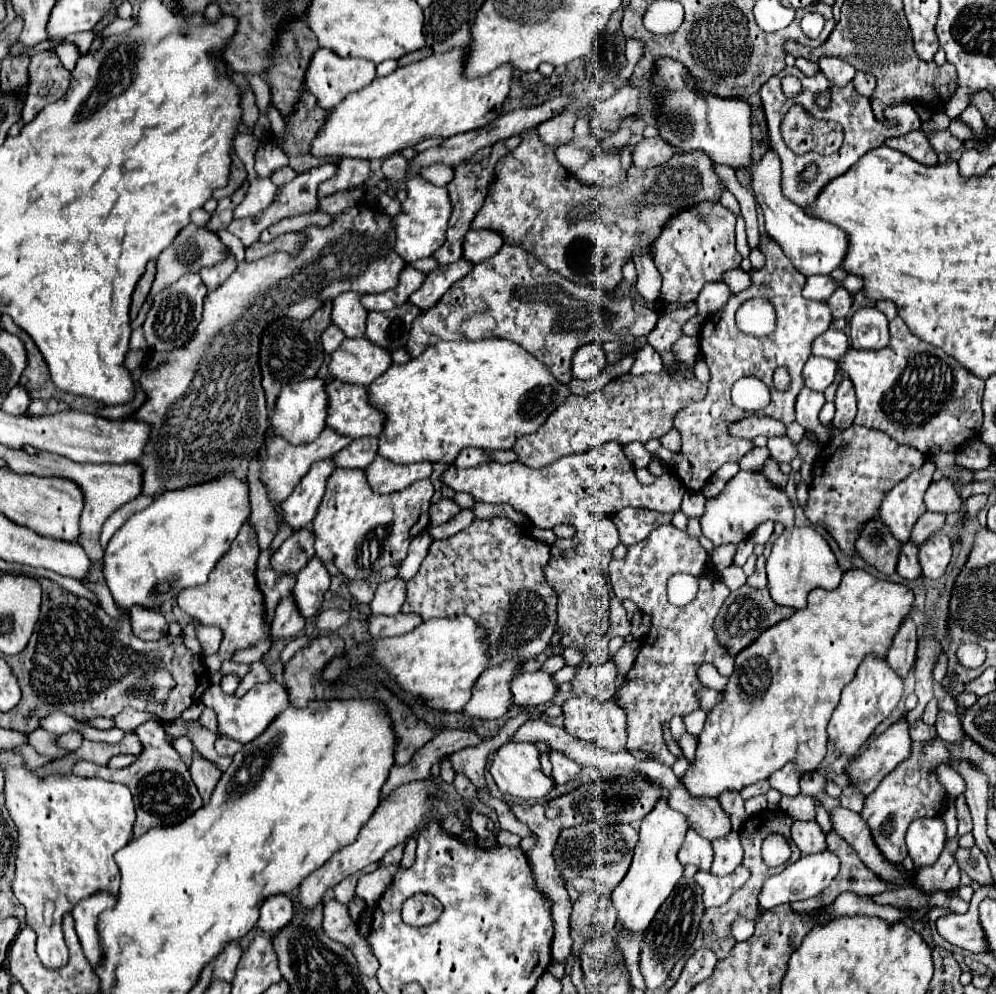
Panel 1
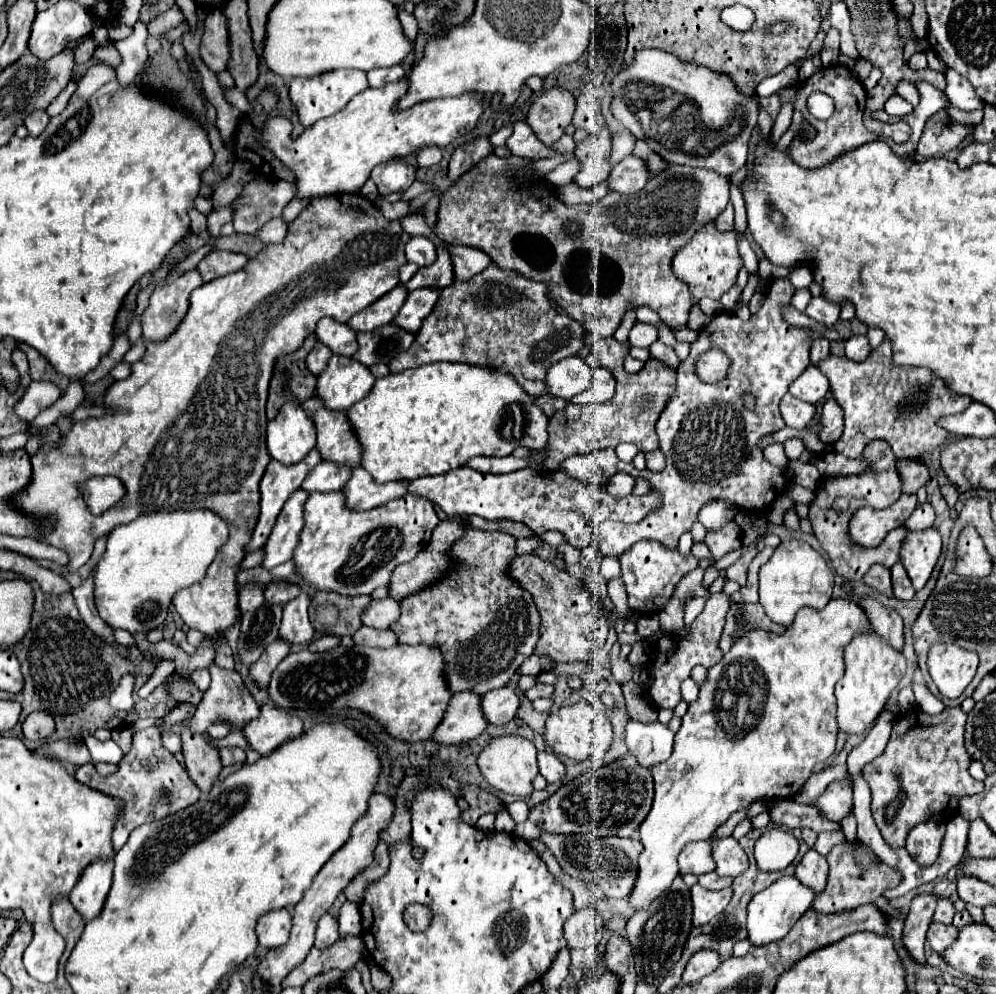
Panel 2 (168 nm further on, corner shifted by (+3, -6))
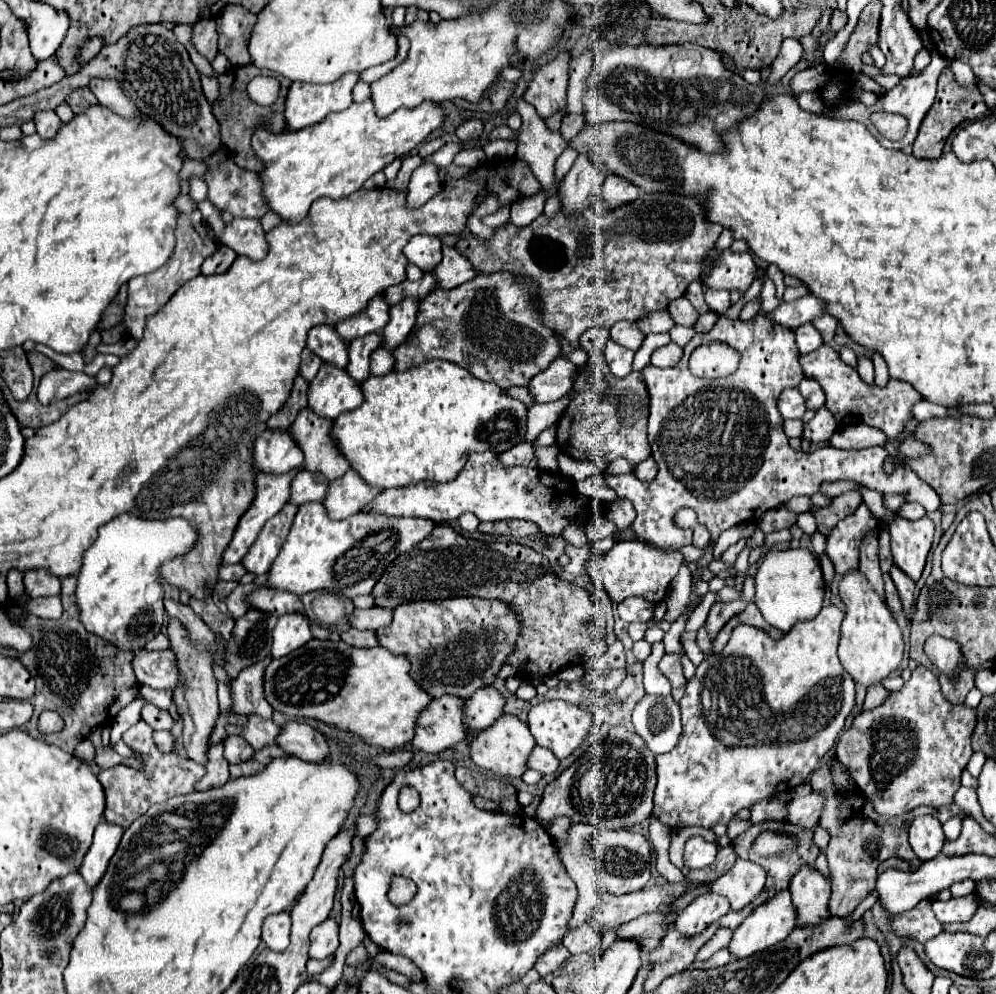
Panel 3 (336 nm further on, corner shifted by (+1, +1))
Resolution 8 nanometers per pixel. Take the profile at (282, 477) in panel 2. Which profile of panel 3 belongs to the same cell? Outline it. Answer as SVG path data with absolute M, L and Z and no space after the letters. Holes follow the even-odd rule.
M256 475L254 501L240 517L234 537L226 547L226 551L222 553L222 565L240 563L250 545L256 541L264 523L286 505L290 479L292 475L278 475L278 479L270 479L270 475Z

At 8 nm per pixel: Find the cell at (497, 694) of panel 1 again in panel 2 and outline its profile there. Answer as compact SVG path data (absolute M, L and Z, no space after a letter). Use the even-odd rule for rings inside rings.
M464 690L454 694L432 740L442 744L460 744L478 738L486 726L488 720L482 710L482 696L472 690Z

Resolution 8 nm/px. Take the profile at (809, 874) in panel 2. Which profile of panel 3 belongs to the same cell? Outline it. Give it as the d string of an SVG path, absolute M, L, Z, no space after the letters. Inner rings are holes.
M800 871L790 883L792 905L796 909L798 927L814 927L830 919L830 881L814 871Z

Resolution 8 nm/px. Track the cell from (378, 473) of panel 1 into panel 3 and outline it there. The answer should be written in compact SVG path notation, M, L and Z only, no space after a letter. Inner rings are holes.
M348 469L340 479L328 485L322 505L330 519L340 521L362 511L362 507L366 507L366 503L370 503L370 499L374 499L378 493L380 491L366 487L366 483L362 483L362 479L358 479L358 475Z

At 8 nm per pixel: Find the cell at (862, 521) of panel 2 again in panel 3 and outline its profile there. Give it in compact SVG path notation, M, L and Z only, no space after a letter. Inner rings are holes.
M862 503L852 515L838 521L838 525L826 535L826 555L830 557L834 571L844 575L850 567L858 567L858 539L866 535L870 529L876 533L878 519L872 517L868 507Z

